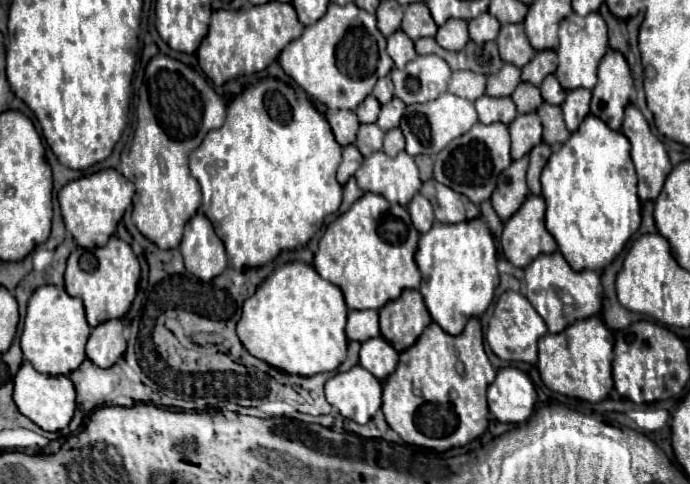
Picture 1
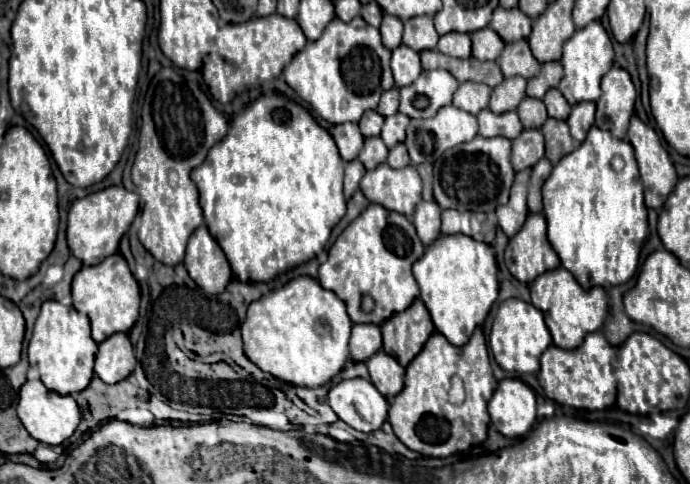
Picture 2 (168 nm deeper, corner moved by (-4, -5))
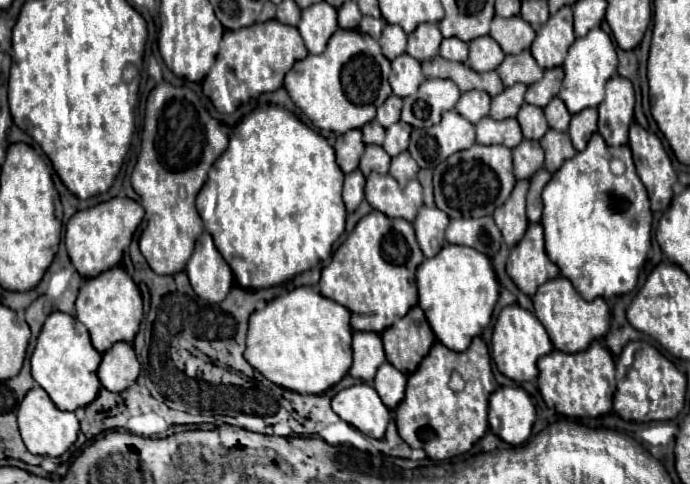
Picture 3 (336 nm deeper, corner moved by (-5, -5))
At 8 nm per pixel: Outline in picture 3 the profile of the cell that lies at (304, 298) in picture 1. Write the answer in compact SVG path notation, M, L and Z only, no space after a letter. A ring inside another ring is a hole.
M300 286L280 298L274 298L266 304L264 310L258 310L250 316L244 358L264 378L282 388L288 388L298 394L322 394L334 384L338 384L352 366L352 334L350 312L344 306L338 306L338 302L334 300L322 298L322 294L314 292L308 286Z

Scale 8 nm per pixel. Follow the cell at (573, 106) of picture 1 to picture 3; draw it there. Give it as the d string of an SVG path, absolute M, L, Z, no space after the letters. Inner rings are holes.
M586 108L578 114L572 116L572 122L570 122L570 128L568 128L568 134L570 134L570 140L572 140L572 146L582 152L590 140L590 136L596 132L596 122L598 122L598 112L596 108Z

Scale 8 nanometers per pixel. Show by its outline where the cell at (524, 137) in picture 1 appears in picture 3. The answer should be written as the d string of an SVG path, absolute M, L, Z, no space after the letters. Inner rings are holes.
M522 140L514 150L514 176L516 180L530 180L544 164L544 150L540 142Z

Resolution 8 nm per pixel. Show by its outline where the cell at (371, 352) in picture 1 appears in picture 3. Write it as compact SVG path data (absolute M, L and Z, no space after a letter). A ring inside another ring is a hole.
M384 362L384 364L378 368L372 386L378 390L382 402L384 402L390 410L396 410L396 406L404 400L406 376L404 376L400 370L396 370L394 366L390 366L388 362Z

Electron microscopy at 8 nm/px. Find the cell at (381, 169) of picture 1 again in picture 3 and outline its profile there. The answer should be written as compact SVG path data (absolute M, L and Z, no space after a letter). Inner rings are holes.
M370 174L366 180L366 200L388 218L404 218L414 222L422 206L422 186L418 180L410 180L404 188L400 188L390 174Z

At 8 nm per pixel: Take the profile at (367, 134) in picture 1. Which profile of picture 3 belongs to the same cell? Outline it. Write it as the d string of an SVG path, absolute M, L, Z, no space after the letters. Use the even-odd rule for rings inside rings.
M366 146L364 156L360 160L360 170L364 176L368 176L370 172L378 172L378 174L388 174L390 168L390 156L386 154L386 150L382 146Z

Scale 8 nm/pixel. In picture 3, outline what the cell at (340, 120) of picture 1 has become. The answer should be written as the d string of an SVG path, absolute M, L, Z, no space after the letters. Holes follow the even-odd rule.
M350 130L350 134L342 134L336 138L334 144L336 150L336 162L344 174L350 174L358 168L360 156L364 152L364 142L362 142L362 132L360 130Z

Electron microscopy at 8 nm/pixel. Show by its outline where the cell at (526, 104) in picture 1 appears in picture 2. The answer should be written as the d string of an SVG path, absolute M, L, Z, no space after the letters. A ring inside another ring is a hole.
M523 98L517 108L517 114L525 128L541 128L547 120L547 108L539 98Z

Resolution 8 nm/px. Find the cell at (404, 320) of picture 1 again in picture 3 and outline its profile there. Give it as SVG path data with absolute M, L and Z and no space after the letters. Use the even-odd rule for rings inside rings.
M414 306L406 318L400 318L382 334L386 360L404 376L410 376L418 368L434 340L434 332L430 330L420 306Z

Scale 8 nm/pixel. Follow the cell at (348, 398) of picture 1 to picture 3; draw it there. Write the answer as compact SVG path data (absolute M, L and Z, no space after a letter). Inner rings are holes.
M356 384L332 398L332 410L362 434L382 438L390 422L390 410L370 384Z

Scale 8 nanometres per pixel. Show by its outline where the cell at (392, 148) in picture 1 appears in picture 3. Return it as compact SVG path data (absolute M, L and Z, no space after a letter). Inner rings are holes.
M402 152L402 154L398 154L396 158L392 158L390 176L392 176L400 186L404 186L408 180L416 178L418 170L420 170L418 164L414 162L414 158L410 158L408 152Z

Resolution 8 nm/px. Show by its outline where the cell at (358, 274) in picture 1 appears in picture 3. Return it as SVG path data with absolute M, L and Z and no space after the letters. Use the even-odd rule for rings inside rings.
M372 210L364 216L346 242L334 252L332 262L322 270L320 294L350 310L350 326L360 332L382 334L394 320L406 316L418 304L414 274L424 254L416 242L414 228L402 218L386 218Z

